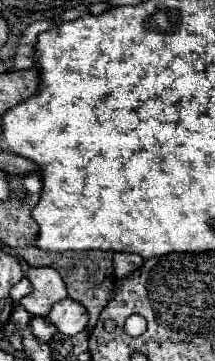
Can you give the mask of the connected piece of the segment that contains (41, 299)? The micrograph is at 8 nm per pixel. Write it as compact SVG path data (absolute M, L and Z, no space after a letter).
M29 268L27 278L33 284L33 292L21 298L21 306L31 316L47 316L51 306L67 298L67 288L63 278L53 268Z

